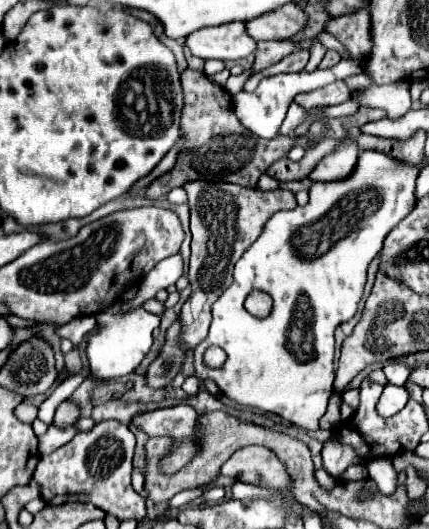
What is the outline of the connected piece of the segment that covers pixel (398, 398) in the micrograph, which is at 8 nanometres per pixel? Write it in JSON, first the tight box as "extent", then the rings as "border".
{"extent":[377,385,409,417],"border":[[[385,385],[383,389],[383,395],[379,399],[379,405],[377,405],[377,411],[383,415],[383,417],[391,417],[395,413],[399,413],[409,401],[409,391],[407,387],[397,387],[397,385]]]}

